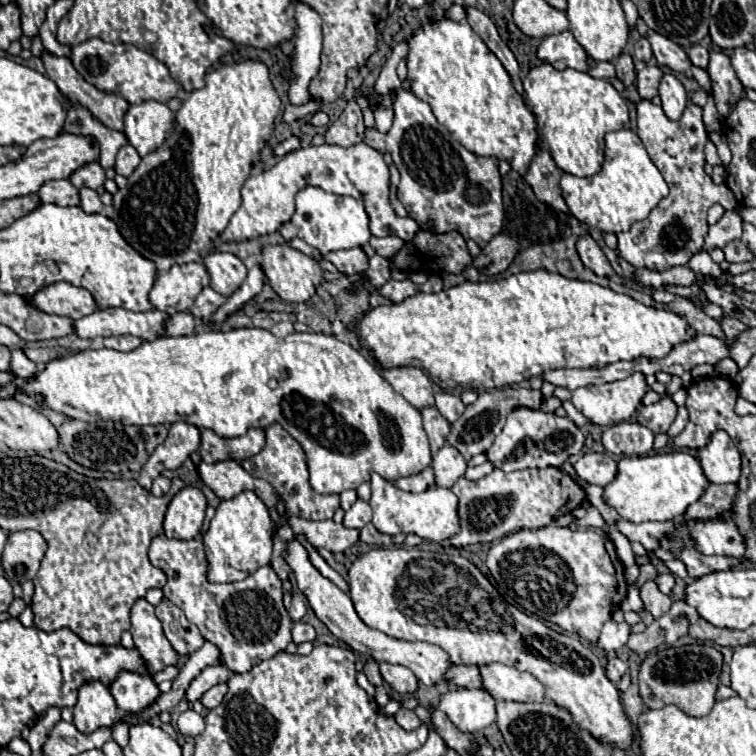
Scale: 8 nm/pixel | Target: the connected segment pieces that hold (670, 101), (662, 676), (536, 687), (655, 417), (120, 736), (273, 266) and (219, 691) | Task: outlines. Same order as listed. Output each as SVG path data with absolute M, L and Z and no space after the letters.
M665 74L659 84L659 96L661 96L661 108L665 110L665 116L669 120L679 120L687 106L683 84L673 74Z
M693 644L681 648L665 648L647 654L639 670L639 694L647 708L663 708L675 704L689 716L705 716L715 704L715 690L723 656L709 644Z
M487 664L479 668L483 690L495 700L515 700L515 702L543 702L543 684L527 672L505 664Z
M669 396L669 398L659 400L657 404L643 406L637 412L637 422L643 424L645 428L649 428L653 434L661 434L661 432L669 430L675 416L677 416L677 408L675 408L675 404L673 404L673 400Z
M119 722L119 724L115 726L115 742L117 742L121 748L127 746L127 742L129 742L129 726L127 726L125 722Z
M289 244L265 246L261 264L267 282L285 302L307 302L323 280L323 270L317 260Z
M217 684L217 686L209 688L209 690L201 696L203 706L205 706L205 708L215 708L215 706L219 706L221 700L223 700L223 696L225 696L225 692L227 692L227 686L225 686L225 684Z

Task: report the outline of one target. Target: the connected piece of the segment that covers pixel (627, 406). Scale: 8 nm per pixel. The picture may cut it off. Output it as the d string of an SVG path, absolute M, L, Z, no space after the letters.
M633 372L627 380L601 386L585 386L573 392L571 402L593 424L611 426L635 416L649 386L641 372Z

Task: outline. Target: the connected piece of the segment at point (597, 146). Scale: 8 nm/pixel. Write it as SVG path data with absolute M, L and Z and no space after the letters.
M543 62L529 70L523 80L525 104L537 116L541 136L547 140L555 164L573 176L593 176L601 170L605 142L603 136L621 130L629 122L629 110L621 94L609 80L599 80L573 68L555 70Z

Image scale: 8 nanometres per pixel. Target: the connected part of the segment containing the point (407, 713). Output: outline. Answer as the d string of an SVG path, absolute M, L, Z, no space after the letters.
M401 708L397 714L395 714L395 722L405 728L405 730L415 730L421 726L421 720L415 716L413 710L407 710L407 708Z

